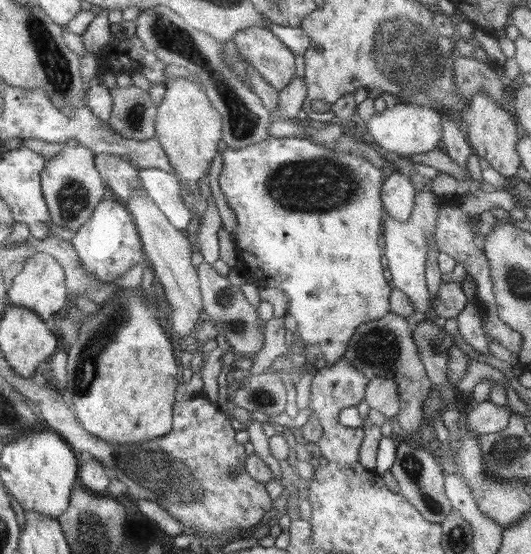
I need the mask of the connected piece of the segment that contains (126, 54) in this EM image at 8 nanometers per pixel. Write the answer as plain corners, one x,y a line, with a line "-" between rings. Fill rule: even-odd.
110,33
110,41
102,48
96,56
99,58
99,74
110,70
114,74
122,72
142,73
150,83
164,84
169,79
165,78
165,64
155,54
146,50
141,39
133,35
131,39
117,39

